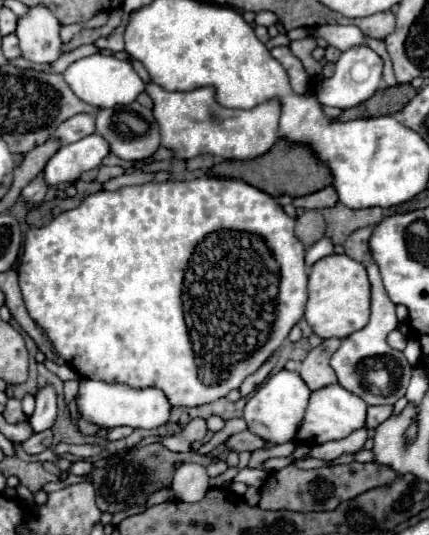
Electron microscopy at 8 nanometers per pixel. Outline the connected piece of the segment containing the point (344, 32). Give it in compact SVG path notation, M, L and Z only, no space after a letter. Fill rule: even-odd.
M319 26L309 34L323 36L329 46L335 46L339 50L349 50L367 44L365 34L357 26Z

